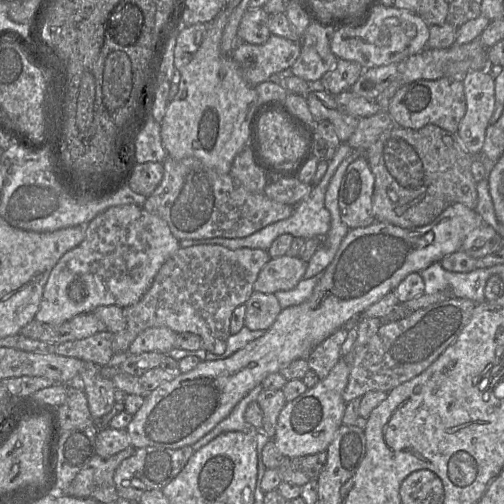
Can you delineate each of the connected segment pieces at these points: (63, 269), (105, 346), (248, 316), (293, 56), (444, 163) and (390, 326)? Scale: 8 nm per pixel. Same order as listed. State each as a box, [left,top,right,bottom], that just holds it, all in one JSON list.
[[34,204,179,324],[54,330,114,367],[244,291,282,330],[232,35,301,86],[364,124,477,228],[344,298,476,403]]

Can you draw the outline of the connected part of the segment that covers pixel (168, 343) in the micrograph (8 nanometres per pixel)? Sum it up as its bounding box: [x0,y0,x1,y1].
[129,327,178,355]

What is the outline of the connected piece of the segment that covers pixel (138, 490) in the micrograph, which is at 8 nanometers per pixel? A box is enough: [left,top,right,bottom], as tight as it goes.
[113,446,194,501]

